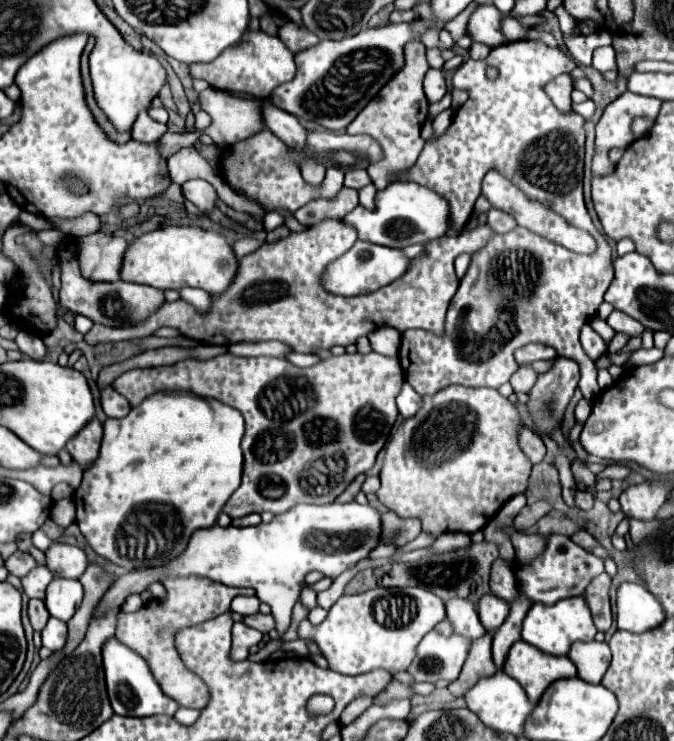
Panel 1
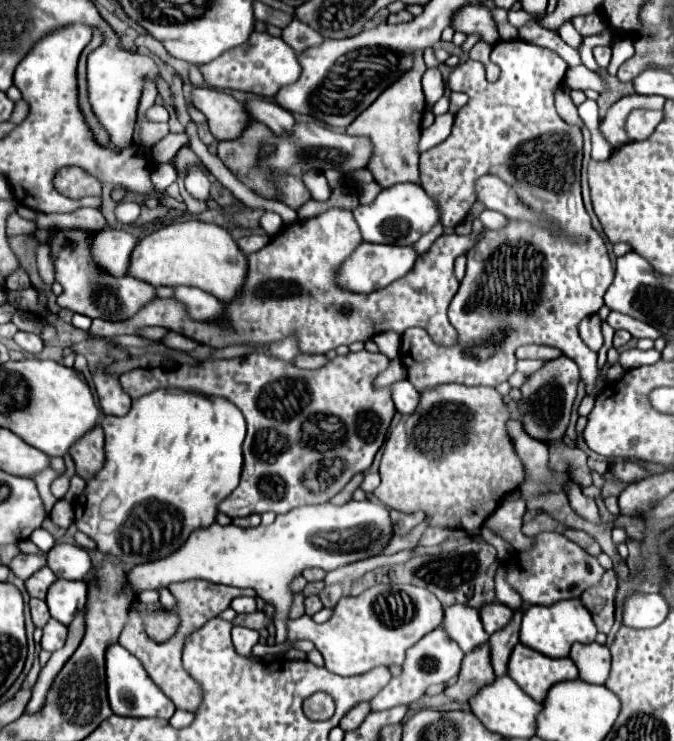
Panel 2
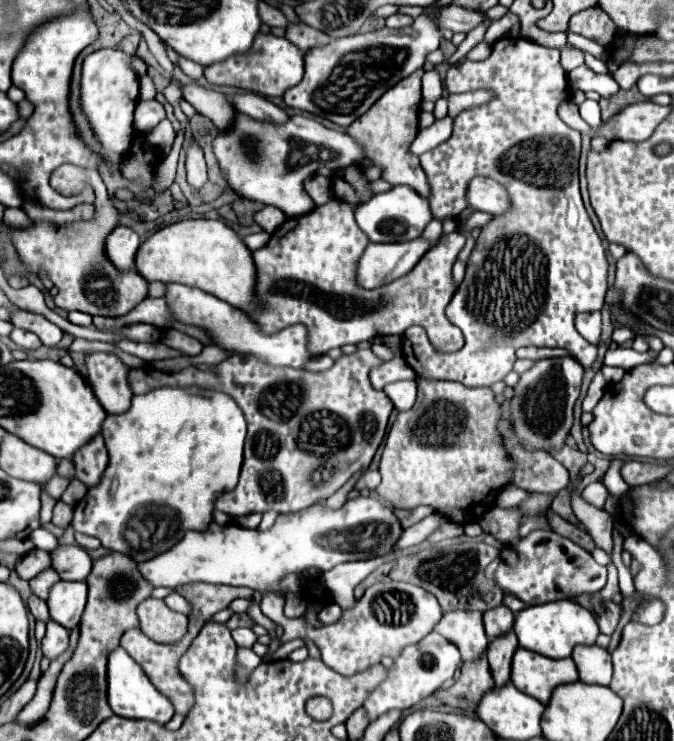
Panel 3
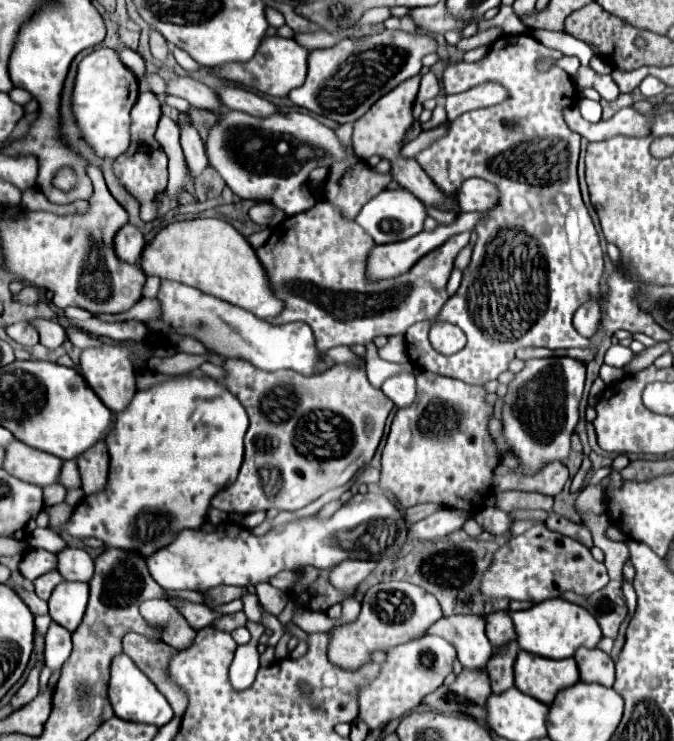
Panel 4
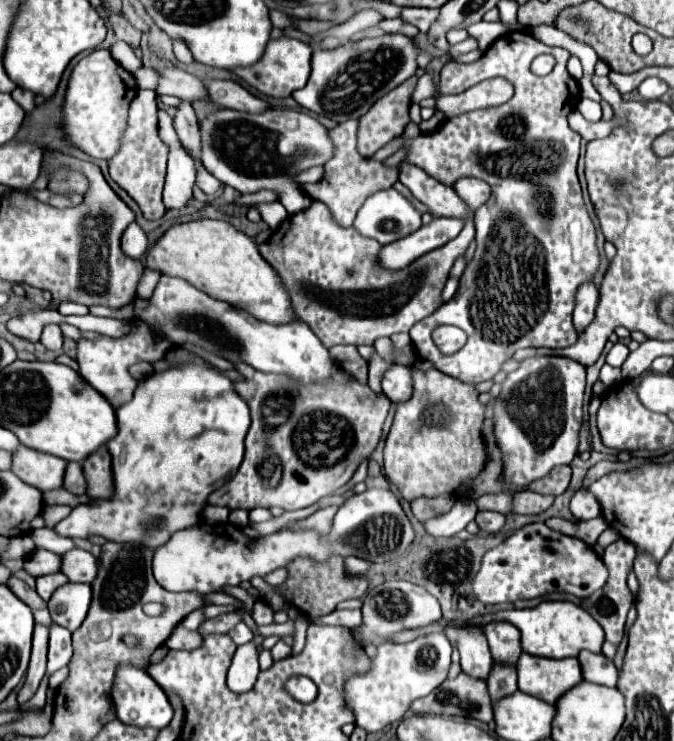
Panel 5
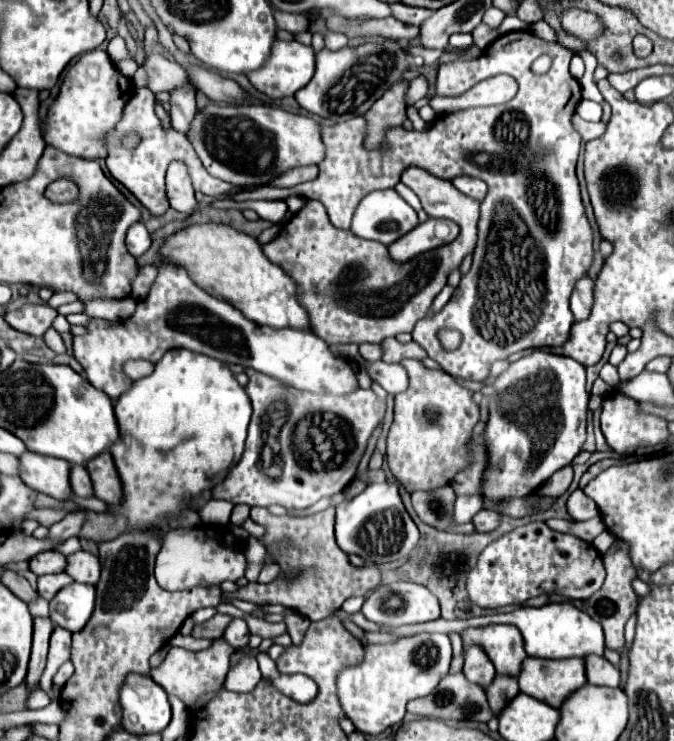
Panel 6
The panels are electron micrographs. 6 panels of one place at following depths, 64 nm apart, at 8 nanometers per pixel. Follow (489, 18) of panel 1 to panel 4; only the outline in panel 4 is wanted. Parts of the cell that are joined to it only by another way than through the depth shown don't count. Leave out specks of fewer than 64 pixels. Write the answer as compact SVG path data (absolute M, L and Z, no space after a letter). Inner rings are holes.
M446 4L426 6L426 8L412 8L410 14L418 28L432 32L432 34L444 34L448 30L464 30L468 24L460 24L456 16L448 16Z

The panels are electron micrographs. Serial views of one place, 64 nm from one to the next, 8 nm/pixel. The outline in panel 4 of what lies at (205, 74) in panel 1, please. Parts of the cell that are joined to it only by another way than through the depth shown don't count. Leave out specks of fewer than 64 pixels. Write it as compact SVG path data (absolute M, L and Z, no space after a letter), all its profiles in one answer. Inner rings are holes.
M264 36L264 44L256 50L256 56L248 60L248 64L224 64L224 68L210 70L216 78L230 80L236 84L242 84L246 88L254 88L268 96L288 96L292 88L298 88L304 84L306 78L306 66L308 66L308 50L296 44L292 38L280 38L280 36Z

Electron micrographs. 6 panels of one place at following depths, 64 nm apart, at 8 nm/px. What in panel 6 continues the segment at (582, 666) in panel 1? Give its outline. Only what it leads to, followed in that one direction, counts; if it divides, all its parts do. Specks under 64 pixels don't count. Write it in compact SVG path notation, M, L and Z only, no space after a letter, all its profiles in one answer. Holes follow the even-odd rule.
M584 656L588 684L594 686L620 686L620 672L604 656Z

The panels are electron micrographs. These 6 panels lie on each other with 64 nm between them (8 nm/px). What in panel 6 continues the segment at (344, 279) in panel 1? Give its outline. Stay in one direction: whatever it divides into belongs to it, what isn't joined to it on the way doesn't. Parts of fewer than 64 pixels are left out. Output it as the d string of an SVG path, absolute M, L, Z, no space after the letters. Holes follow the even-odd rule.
M430 218L422 224L418 224L412 232L402 236L394 244L390 244L388 254L392 256L394 262L404 264L426 250L434 250L438 246L452 242L458 236L458 230L460 230L458 224L452 220Z

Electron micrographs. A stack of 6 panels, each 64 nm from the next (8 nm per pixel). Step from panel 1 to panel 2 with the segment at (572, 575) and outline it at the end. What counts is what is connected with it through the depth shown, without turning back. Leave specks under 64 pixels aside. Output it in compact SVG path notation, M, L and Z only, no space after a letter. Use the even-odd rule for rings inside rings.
M542 532L536 536L536 544L516 554L512 560L504 562L506 580L522 596L526 604L550 606L566 598L578 598L586 588L596 586L604 574L604 568L594 556L582 550L578 544L570 542L564 534Z

